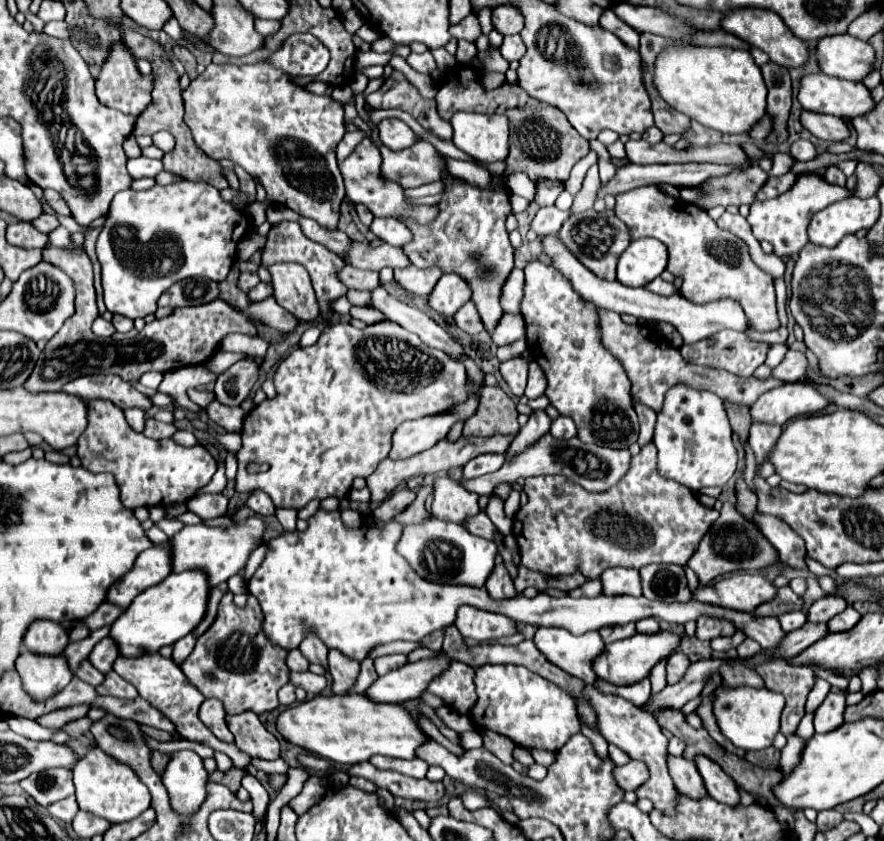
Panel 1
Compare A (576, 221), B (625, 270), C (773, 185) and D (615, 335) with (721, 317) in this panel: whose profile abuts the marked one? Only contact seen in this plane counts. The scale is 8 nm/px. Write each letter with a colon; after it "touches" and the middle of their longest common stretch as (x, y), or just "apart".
A: touches (582, 264)
B: touches (629, 286)
C: apart
D: touches (610, 310)

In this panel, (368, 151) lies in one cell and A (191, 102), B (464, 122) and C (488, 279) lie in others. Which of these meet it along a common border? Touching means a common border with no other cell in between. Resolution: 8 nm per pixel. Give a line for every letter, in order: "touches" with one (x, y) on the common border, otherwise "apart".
A: touches (342, 178)
B: apart
C: touches (416, 219)

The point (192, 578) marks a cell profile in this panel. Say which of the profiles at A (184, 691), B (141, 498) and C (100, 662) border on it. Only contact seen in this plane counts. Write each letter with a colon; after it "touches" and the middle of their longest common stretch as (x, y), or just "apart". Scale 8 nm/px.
A: touches (138, 655)
B: apart
C: touches (116, 643)

